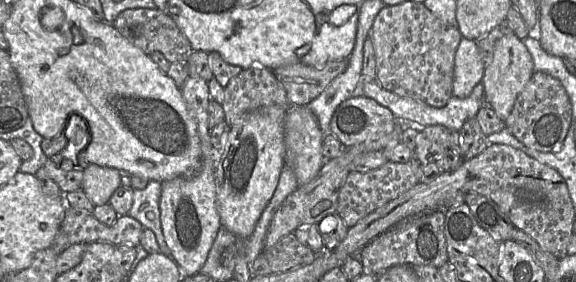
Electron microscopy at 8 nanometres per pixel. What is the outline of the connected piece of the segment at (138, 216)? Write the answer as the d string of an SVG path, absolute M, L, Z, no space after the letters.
M149 180L146 188L133 190L133 203L127 215L151 230L161 245L165 256L172 257L164 239L160 220L161 182Z

